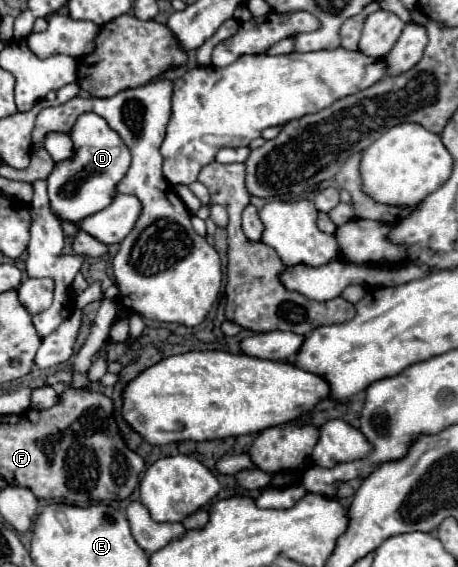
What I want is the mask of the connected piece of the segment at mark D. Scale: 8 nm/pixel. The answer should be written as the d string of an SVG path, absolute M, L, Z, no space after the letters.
M81 114L71 130L71 140L75 144L75 156L65 162L55 164L55 172L47 178L49 186L49 200L51 210L61 220L81 222L85 216L91 216L105 206L111 204L115 196L115 184L123 178L123 172L127 172L131 162L131 152L127 152L127 146L123 140L119 140L117 132L111 132L107 128L107 122L93 114Z

